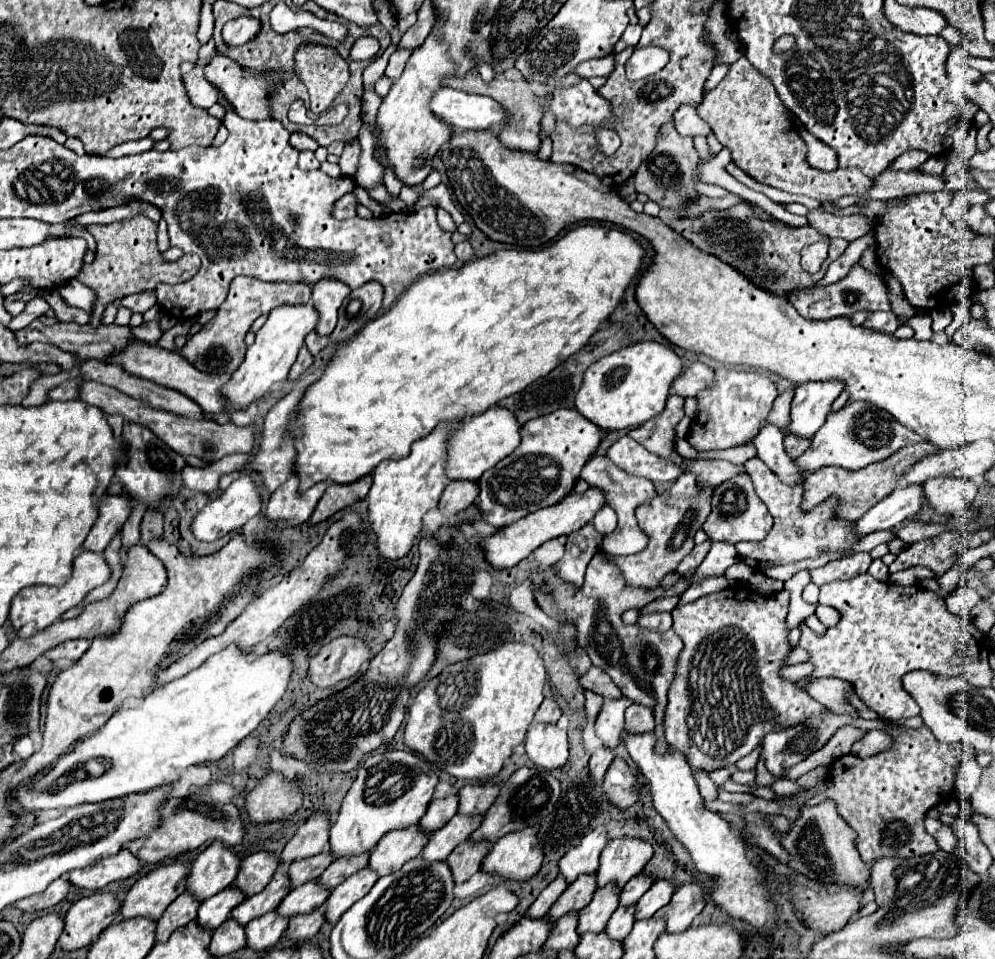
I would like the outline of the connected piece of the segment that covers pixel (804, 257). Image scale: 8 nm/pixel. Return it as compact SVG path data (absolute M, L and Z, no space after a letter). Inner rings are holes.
M825 236L825 240L815 242L811 246L805 246L801 250L801 266L811 274L821 268L825 258L827 258L827 236Z

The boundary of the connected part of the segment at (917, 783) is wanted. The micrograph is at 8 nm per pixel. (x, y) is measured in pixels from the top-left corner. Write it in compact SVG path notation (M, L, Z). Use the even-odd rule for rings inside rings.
M925 726L893 736L895 744L887 752L865 760L847 754L833 762L829 790L813 798L813 804L823 798L837 802L839 814L859 834L857 848L867 864L885 856L915 858L937 852L935 838L925 830L925 814L955 792L957 746L939 742Z

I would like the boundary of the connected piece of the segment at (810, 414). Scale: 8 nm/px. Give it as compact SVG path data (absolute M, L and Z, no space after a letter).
M807 382L797 386L795 398L791 402L791 420L783 428L783 434L811 440L825 424L831 404L841 394L841 390L841 382Z

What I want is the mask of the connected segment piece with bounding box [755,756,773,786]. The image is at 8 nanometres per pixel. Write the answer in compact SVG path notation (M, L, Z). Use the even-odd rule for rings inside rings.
M763 756L759 758L755 772L757 772L757 776L755 776L755 782L757 782L757 784L761 784L761 786L773 784L773 776L767 772L767 768L765 768L765 764L763 764Z

